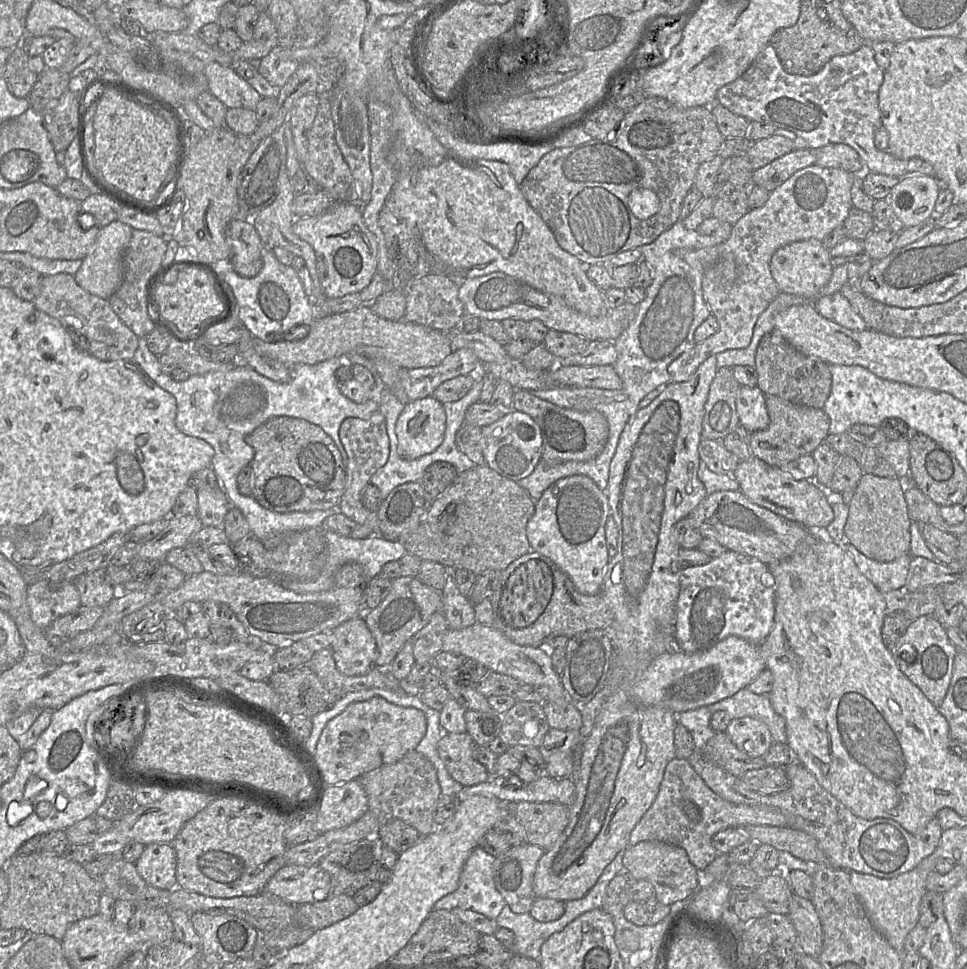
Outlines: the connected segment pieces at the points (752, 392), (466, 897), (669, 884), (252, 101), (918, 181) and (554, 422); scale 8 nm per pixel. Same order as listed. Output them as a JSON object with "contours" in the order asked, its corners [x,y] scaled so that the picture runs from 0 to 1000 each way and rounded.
{"contours":[[[[765,398],[761,409],[761,424],[765,438],[774,446],[791,444],[796,437],[791,407],[783,398]]],[[[492,874],[479,894],[474,916],[453,929],[448,938],[477,937],[512,949],[524,932],[510,909],[511,889],[511,883]]],[[[664,868],[647,875],[643,891],[653,908],[669,908],[675,913],[677,927],[684,934],[713,929],[723,917],[723,898],[714,890],[709,878],[699,872]]],[[[212,63],[211,75],[215,84],[215,95],[225,101],[236,112],[265,112],[271,99],[242,71],[242,68]]],[[[943,179],[932,183],[916,203],[935,234],[947,233],[967,222],[966,213],[973,190],[966,181]]],[[[542,401],[533,402],[529,421],[546,427],[557,440],[562,454],[559,476],[566,480],[614,474],[624,465],[628,457],[629,436],[617,423],[597,424],[581,421]]]]}

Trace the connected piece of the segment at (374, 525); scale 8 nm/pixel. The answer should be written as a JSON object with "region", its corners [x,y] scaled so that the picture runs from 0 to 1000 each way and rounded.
{"region":[[[391,422],[382,432],[357,432],[351,443],[351,451],[360,470],[358,479],[357,506],[351,519],[351,528],[386,547],[391,551],[391,534],[389,528],[377,524],[374,519],[374,509],[383,498],[385,490],[400,477],[402,472],[402,452],[399,444],[399,433]]]}

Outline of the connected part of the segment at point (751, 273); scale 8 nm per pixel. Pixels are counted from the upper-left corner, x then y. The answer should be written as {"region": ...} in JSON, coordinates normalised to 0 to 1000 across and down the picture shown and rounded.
{"region":[[[839,170],[818,181],[807,192],[801,194],[793,207],[785,215],[775,216],[757,234],[755,244],[745,252],[745,266],[727,281],[727,308],[735,324],[741,329],[743,342],[704,365],[691,378],[692,395],[711,392],[726,374],[734,367],[754,360],[771,359],[778,349],[779,340],[784,327],[802,308],[807,299],[796,280],[796,269],[800,260],[819,250],[843,247],[849,249],[855,241],[872,233],[880,216],[880,193],[884,180],[869,173],[853,173]]]}

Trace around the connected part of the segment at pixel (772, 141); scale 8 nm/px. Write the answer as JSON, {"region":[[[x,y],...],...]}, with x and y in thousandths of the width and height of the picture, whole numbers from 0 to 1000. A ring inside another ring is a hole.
{"region":[[[799,138],[778,147],[770,160],[778,175],[783,175],[819,155],[821,155],[819,144]]]}

